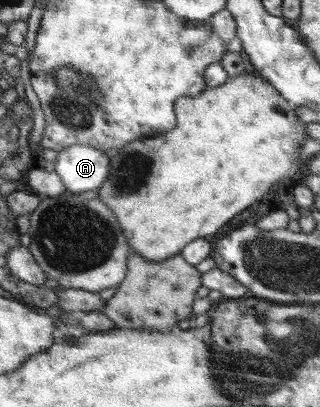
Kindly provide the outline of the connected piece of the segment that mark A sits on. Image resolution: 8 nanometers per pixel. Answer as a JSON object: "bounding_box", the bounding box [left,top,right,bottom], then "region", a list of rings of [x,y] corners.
{"bounding_box":[55,144,110,193],"region":[[[78,144],[58,152],[55,172],[72,193],[90,191],[106,181],[110,159],[105,150]]]}

